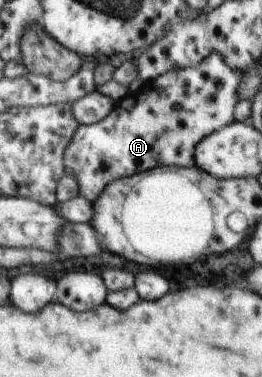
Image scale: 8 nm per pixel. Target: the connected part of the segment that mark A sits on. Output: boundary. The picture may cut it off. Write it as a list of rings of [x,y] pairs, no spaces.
[[[211,53],[194,67],[167,71],[152,81],[145,82],[140,95],[126,95],[115,102],[112,112],[103,121],[80,125],[64,152],[64,175],[75,178],[78,195],[93,204],[112,181],[147,171],[156,166],[190,167],[194,165],[195,147],[206,136],[234,121],[238,86],[243,72],[227,66],[219,53]]]

